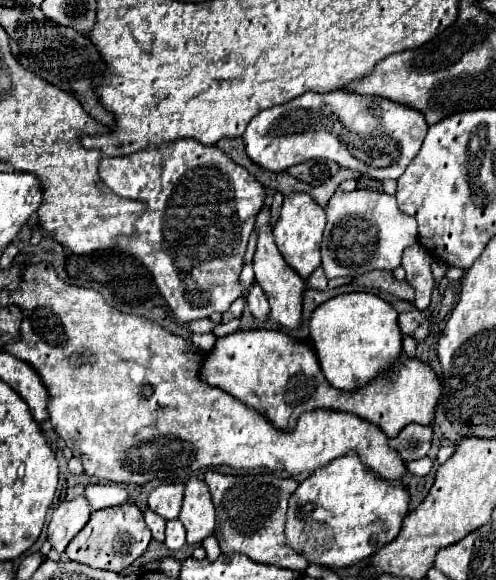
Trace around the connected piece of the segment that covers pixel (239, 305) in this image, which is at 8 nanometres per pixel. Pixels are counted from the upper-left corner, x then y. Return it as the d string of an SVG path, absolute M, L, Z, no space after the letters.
M240 296L240 298L236 298L236 302L232 302L232 306L222 314L222 322L238 318L242 312L244 312L244 296Z

